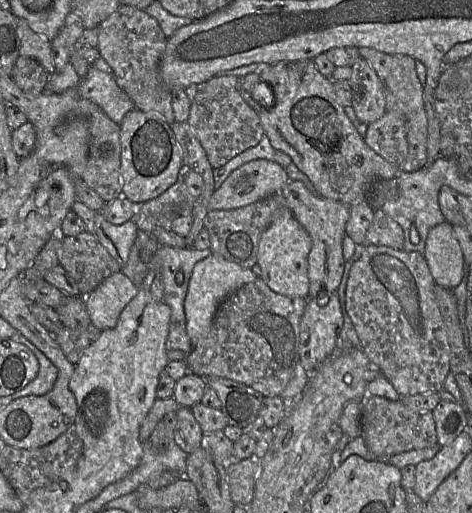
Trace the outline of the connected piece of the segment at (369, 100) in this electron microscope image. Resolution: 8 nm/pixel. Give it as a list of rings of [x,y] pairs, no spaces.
[[[363,58],[352,66],[348,80],[352,89],[352,107],[357,118],[368,125],[381,118],[387,111],[385,89],[378,75]]]

